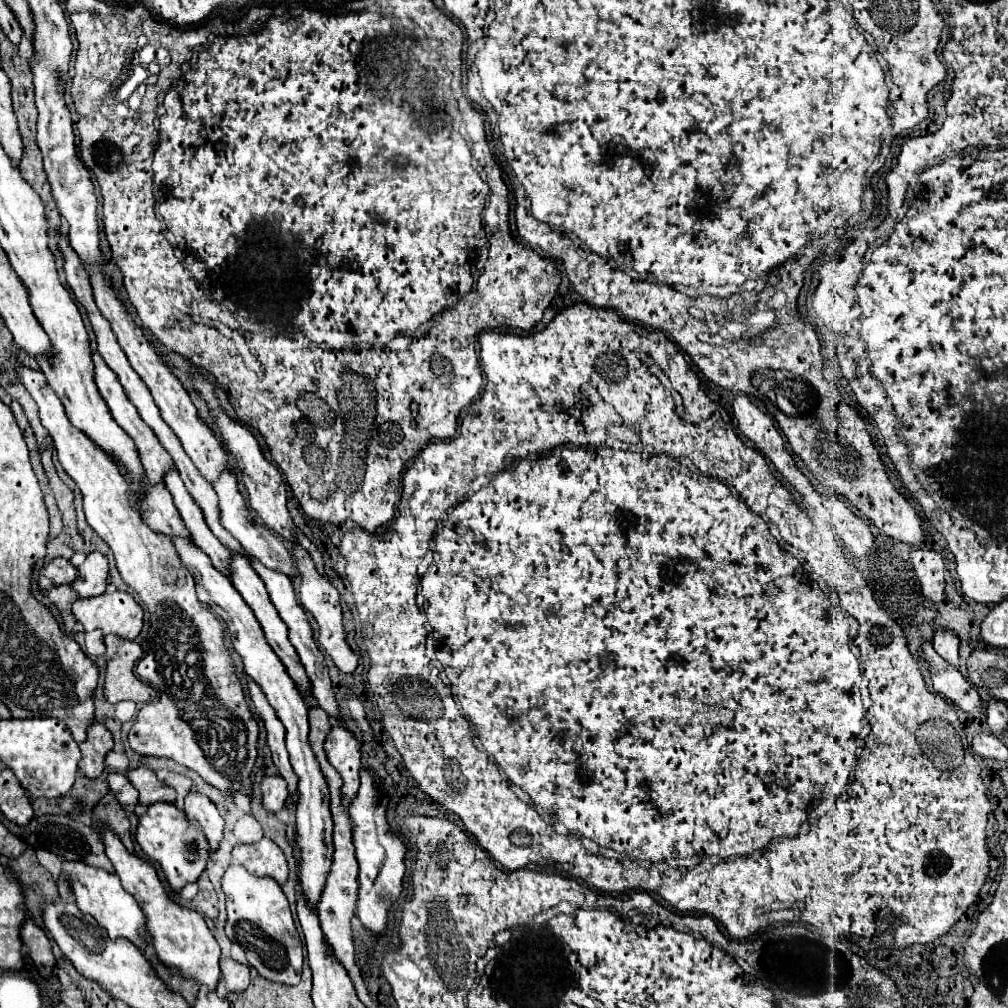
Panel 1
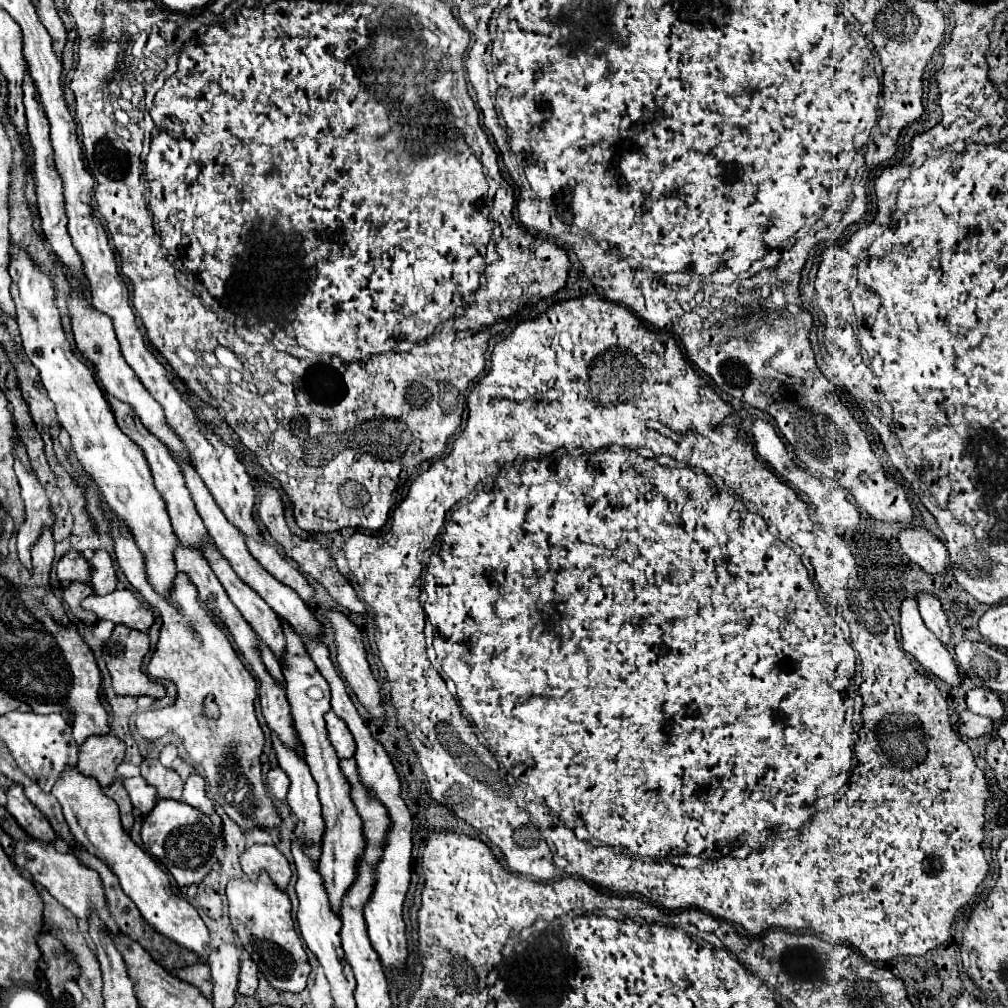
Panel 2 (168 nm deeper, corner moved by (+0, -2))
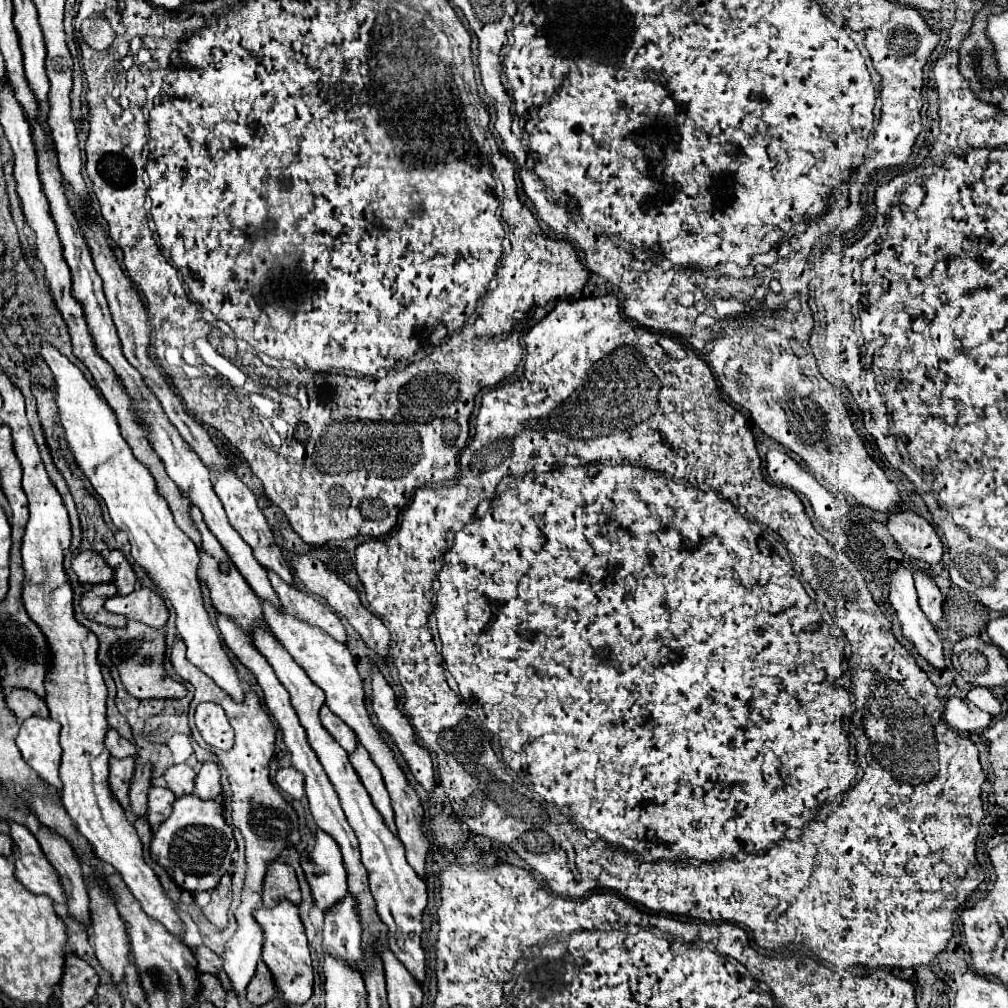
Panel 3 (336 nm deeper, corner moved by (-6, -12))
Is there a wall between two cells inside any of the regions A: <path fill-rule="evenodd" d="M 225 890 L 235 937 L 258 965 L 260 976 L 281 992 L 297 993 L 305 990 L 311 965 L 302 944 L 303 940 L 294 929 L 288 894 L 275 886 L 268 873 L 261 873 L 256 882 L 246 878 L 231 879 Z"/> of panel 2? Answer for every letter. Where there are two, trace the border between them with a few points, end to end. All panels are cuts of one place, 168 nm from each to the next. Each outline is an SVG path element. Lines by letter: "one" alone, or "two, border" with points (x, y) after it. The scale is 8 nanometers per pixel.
A: one

